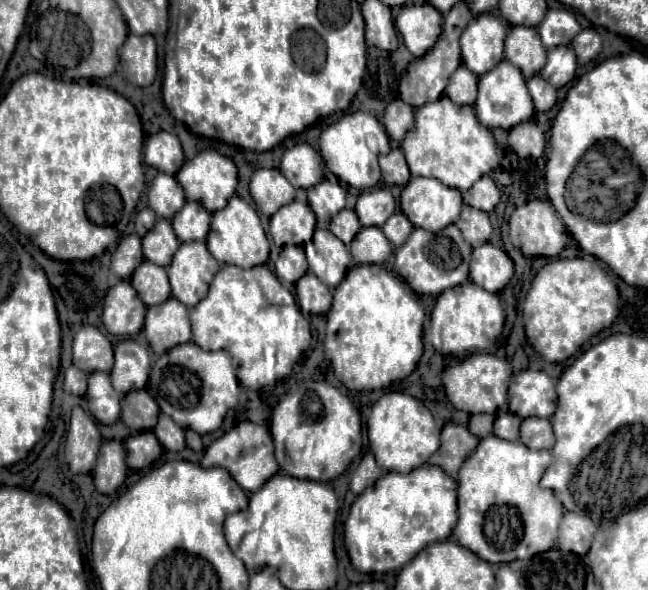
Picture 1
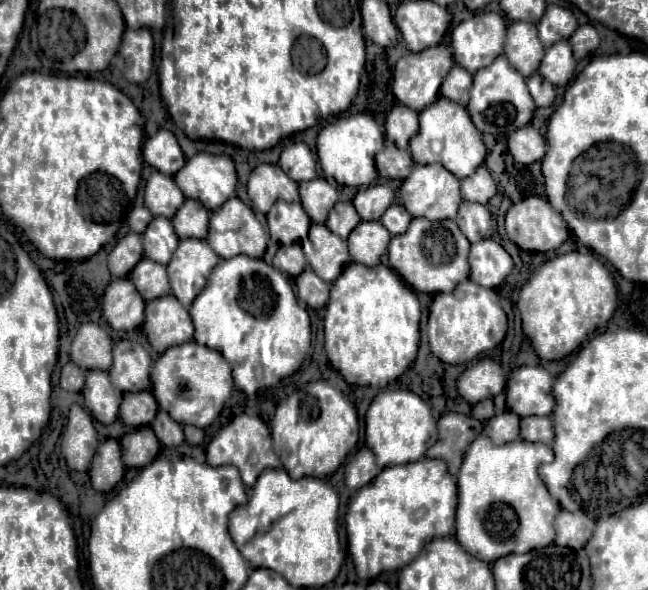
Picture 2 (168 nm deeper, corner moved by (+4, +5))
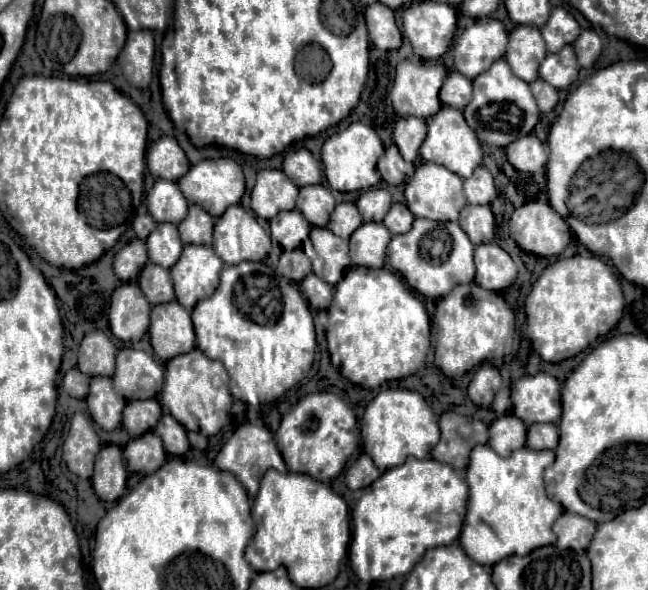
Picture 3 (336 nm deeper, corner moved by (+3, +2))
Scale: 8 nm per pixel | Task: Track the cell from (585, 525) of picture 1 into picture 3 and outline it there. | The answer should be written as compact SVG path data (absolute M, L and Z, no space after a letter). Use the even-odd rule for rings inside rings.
M565 511L553 525L553 531L557 535L557 547L559 549L587 549L593 535L595 535L595 523L587 517L575 515Z

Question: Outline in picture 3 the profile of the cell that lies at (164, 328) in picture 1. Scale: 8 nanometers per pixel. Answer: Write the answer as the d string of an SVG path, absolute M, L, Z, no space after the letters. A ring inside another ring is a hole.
M177 301L155 305L151 309L151 345L161 361L195 349L195 331L191 313Z

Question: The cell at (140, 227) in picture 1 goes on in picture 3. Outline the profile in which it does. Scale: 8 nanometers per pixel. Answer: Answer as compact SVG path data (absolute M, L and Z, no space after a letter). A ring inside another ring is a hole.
M139 215L139 217L133 221L135 235L137 235L141 241L145 241L155 227L157 227L157 223L155 223L153 217L149 217L149 215Z

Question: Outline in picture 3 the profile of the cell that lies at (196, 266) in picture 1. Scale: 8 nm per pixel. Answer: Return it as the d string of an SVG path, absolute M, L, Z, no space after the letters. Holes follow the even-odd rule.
M185 245L181 259L171 267L175 295L185 309L193 309L197 301L207 299L219 285L223 261L205 245Z

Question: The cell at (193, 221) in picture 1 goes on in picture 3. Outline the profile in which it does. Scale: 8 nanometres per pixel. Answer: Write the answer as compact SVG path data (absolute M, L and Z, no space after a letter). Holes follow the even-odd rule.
M189 205L187 217L179 223L181 241L193 245L211 245L213 241L213 217L197 205Z

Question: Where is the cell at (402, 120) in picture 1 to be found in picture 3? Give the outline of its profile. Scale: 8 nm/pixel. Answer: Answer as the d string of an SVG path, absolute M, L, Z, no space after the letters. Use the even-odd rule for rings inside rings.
M403 117L395 123L393 141L399 147L405 161L417 161L419 147L425 141L425 121L419 117Z

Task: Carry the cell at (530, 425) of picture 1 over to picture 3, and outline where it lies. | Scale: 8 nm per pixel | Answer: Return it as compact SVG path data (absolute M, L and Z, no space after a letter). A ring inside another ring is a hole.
M537 423L527 429L527 447L529 449L557 449L559 429L555 423Z

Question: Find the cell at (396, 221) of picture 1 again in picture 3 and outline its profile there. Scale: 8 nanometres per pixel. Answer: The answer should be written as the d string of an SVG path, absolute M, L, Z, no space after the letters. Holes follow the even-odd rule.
M393 203L389 213L385 215L383 219L383 225L393 233L393 235L399 235L399 233L407 233L413 225L413 219L415 215L407 209L405 203Z

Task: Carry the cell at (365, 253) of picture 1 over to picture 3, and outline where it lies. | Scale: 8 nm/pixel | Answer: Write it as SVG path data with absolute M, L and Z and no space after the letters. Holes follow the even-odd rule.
M363 223L351 237L351 259L361 267L383 267L391 233L383 223Z

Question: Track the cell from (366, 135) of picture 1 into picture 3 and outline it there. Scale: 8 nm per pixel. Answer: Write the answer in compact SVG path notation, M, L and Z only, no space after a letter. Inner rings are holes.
M351 123L347 129L331 135L321 149L321 161L329 187L337 191L359 191L375 187L381 181L381 175L377 173L377 159L383 153L385 153L383 143L375 129L369 125Z

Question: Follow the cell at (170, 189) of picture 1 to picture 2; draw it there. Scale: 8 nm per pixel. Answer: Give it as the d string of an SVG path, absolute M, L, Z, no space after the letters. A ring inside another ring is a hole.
M156 170L150 174L150 178L146 182L144 200L146 200L146 208L154 216L172 218L172 214L176 214L176 210L182 206L182 202L186 198L184 198L182 190L176 186L172 176L166 176Z

